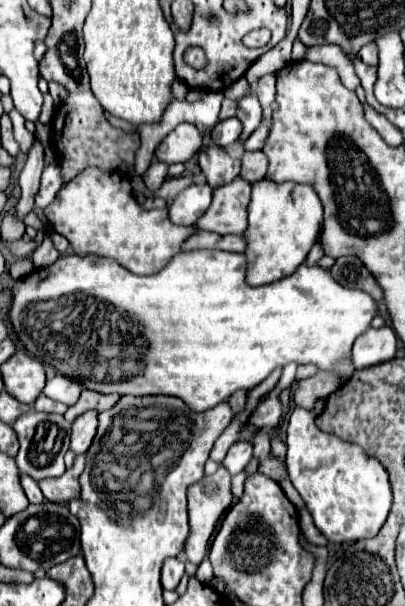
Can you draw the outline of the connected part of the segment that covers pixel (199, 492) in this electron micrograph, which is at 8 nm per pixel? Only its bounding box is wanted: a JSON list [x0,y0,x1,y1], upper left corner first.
[184,467,232,565]

